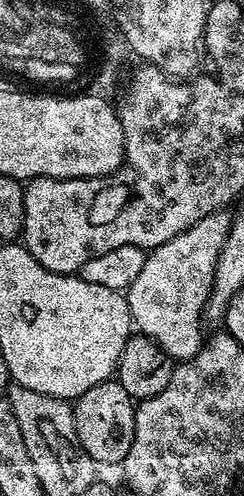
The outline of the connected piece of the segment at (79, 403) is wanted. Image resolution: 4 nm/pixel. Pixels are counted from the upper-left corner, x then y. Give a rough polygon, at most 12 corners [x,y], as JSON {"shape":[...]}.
{"shape":[[109,380],[72,406],[93,462],[123,463],[137,403]]}

